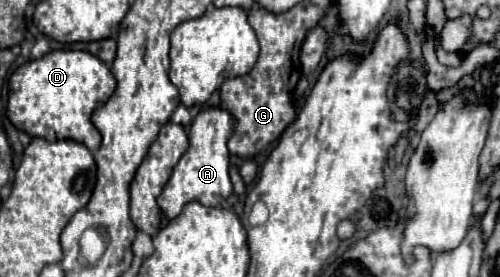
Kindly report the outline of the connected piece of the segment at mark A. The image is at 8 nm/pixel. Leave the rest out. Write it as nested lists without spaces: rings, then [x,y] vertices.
[[[211,106],[211,108],[201,110],[195,116],[193,126],[189,130],[189,148],[181,156],[177,166],[173,168],[171,178],[157,200],[161,212],[165,214],[167,220],[175,218],[181,212],[181,208],[191,200],[195,200],[203,206],[219,206],[223,200],[227,200],[231,196],[233,186],[229,180],[227,142],[229,142],[233,132],[235,132],[235,118],[227,110]]]

